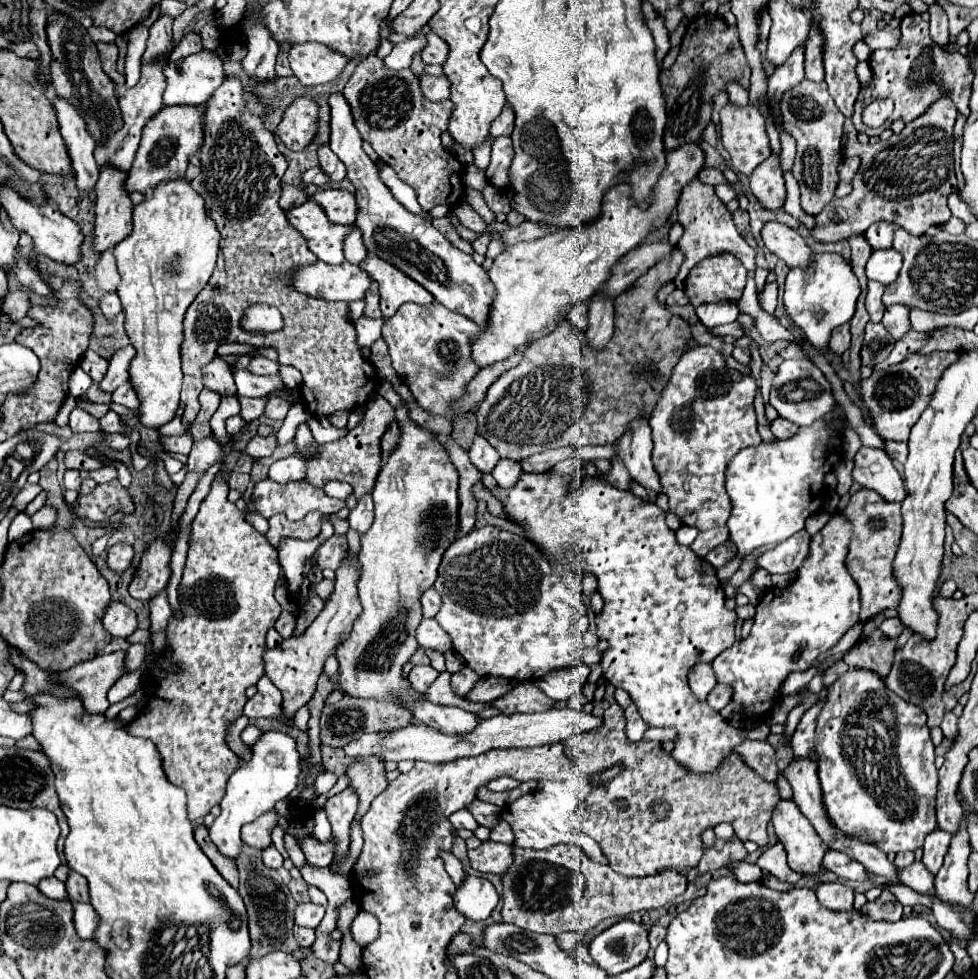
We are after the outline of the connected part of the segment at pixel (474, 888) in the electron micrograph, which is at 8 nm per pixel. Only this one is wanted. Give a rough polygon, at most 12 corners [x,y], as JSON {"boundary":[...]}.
{"boundary":[[466,876],[456,910],[474,922],[490,918],[500,896],[492,882]]}

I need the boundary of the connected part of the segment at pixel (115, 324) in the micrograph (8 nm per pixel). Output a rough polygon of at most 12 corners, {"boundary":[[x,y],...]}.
{"boundary":[[94,308],[90,350],[110,360],[128,346],[122,312],[114,320]]}

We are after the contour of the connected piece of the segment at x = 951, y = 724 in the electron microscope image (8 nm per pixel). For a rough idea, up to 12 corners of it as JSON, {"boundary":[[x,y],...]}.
{"boundary":[[944,716],[940,728],[950,742],[958,736],[958,716]]}

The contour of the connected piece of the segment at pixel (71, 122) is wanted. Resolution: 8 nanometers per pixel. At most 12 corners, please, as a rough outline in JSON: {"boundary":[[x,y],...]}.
{"boundary":[[54,96],[60,132],[78,188],[94,188],[96,140],[80,112]]}

